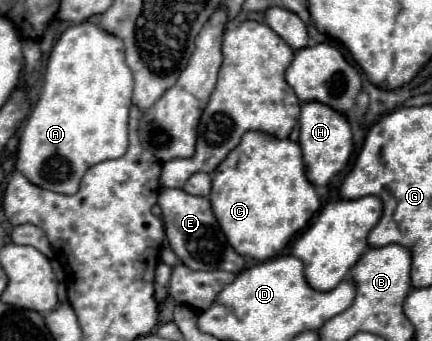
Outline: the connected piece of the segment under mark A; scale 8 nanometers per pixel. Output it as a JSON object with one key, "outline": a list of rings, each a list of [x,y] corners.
{"outline":[[[93,22],[69,26],[49,54],[39,98],[19,132],[17,170],[33,184],[59,194],[75,194],[83,174],[105,160],[121,158],[127,150],[127,120],[133,94],[133,76],[125,64],[123,40]]]}

